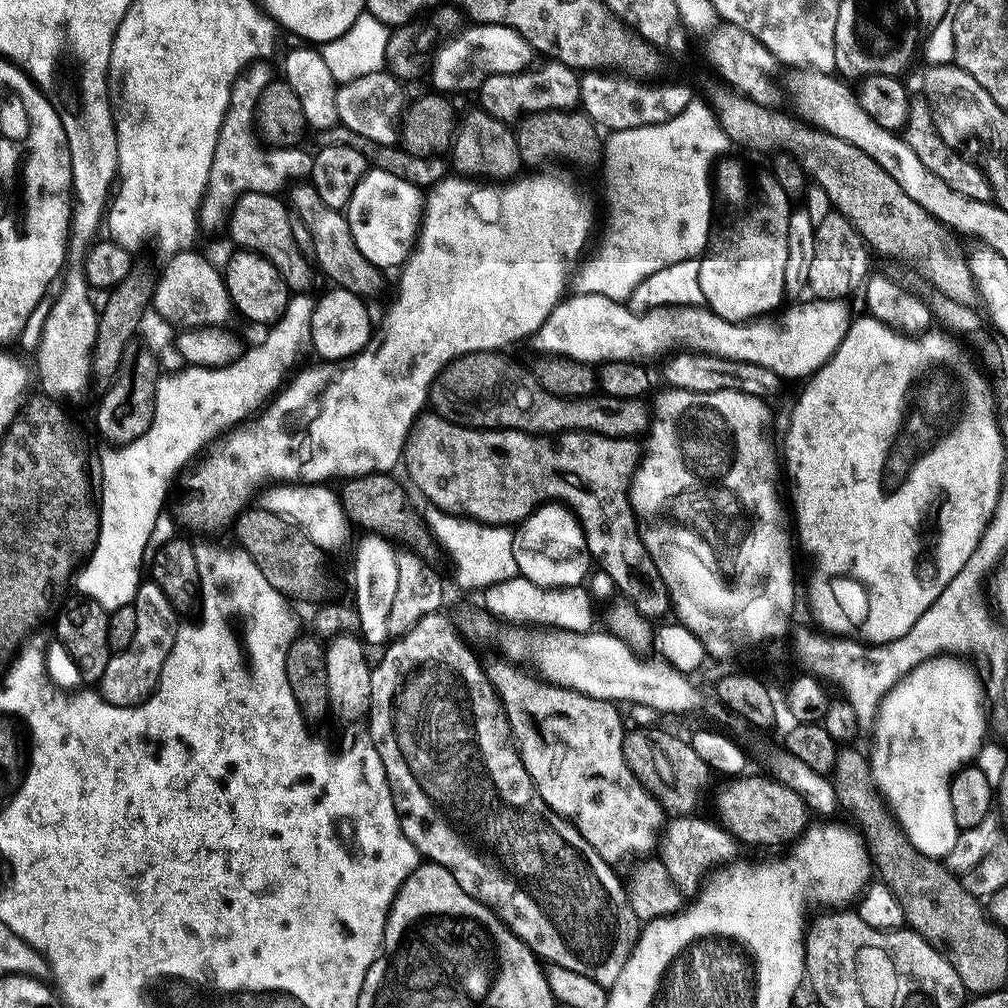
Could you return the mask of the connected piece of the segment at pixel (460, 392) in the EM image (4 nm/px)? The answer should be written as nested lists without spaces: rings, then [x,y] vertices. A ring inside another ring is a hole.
[[[497,350],[494,352],[471,352],[465,356],[459,356],[457,360],[451,360],[448,365],[439,372],[436,380],[432,383],[432,389],[428,391],[428,404],[431,411],[438,413],[442,418],[446,418],[450,422],[460,424],[464,428],[513,428],[519,432],[527,432],[529,434],[543,434],[545,436],[555,437],[562,432],[593,432],[594,434],[602,434],[610,438],[618,438],[619,440],[631,440],[633,438],[640,438],[647,433],[650,427],[650,408],[644,405],[643,399],[635,400],[634,398],[614,398],[613,396],[606,396],[603,394],[593,394],[590,396],[583,396],[582,398],[562,398],[550,394],[545,388],[539,384],[535,375],[531,371],[528,372],[520,364],[515,364],[510,357],[504,356],[503,351]]]

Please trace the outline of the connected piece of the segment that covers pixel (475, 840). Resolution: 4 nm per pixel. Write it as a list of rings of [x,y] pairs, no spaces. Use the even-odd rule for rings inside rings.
[[[443,611],[426,614],[426,618],[422,618],[422,622],[418,622],[418,626],[414,626],[414,630],[393,639],[383,649],[383,651],[385,650],[384,657],[378,662],[375,661],[372,669],[372,681],[370,682],[372,705],[368,708],[366,717],[369,732],[367,735],[370,737],[372,745],[378,750],[378,758],[382,758],[382,766],[386,770],[386,778],[392,791],[392,801],[396,807],[402,830],[425,861],[450,870],[450,874],[454,874],[458,886],[462,886],[462,890],[466,890],[466,894],[470,894],[475,900],[482,902],[494,912],[496,917],[530,951],[535,952],[541,961],[566,966],[566,970],[574,970],[577,974],[586,974],[586,978],[594,978],[594,982],[609,989],[618,978],[618,974],[622,974],[622,966],[626,966],[626,962],[636,945],[638,921],[634,910],[624,906],[621,907],[620,920],[615,920],[612,917],[612,908],[608,905],[608,896],[604,893],[599,878],[588,869],[587,862],[564,841],[563,834],[558,829],[551,828],[544,821],[543,814],[536,809],[538,806],[541,807],[542,801],[536,792],[536,787],[526,770],[526,766],[522,762],[520,751],[515,746],[512,727],[508,724],[508,715],[504,713],[504,704],[500,700],[500,695],[489,682],[485,665],[480,665],[476,661],[475,654],[464,645],[466,643],[465,637],[458,631],[457,625],[451,624],[444,615]]]

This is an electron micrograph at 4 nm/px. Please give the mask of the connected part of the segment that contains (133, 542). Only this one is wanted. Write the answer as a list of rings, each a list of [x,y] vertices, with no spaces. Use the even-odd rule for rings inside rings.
[[[308,294],[293,295],[284,315],[265,331],[268,333],[264,336],[264,344],[254,345],[249,352],[248,349],[241,351],[240,357],[233,364],[227,364],[225,368],[184,366],[181,367],[181,372],[172,372],[169,376],[168,373],[161,375],[156,384],[156,412],[146,434],[134,438],[129,444],[104,446],[101,450],[100,480],[98,476],[100,537],[96,539],[96,543],[100,546],[100,556],[108,556],[108,564],[112,564],[112,556],[116,556],[116,552],[128,552],[128,584],[112,584],[112,606],[109,613],[135,601],[136,592],[142,583],[140,567],[143,564],[145,567],[146,564],[144,551],[147,550],[148,543],[152,540],[152,531],[160,520],[160,511],[164,508],[164,499],[168,496],[172,479],[176,475],[179,477],[209,445],[219,440],[229,429],[243,424],[253,414],[259,413],[289,379],[290,373],[297,367],[296,359],[304,351],[309,351],[312,342],[312,315],[316,309],[316,300],[310,297]]]

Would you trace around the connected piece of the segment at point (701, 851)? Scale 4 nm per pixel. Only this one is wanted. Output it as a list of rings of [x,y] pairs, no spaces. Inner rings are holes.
[[[700,814],[671,817],[665,823],[658,837],[658,858],[666,866],[666,874],[670,874],[670,878],[674,882],[674,886],[679,890],[681,897],[695,897],[702,887],[702,881],[713,869],[737,859],[736,848],[738,849],[738,842],[726,829],[721,828],[719,823],[709,820],[703,820]]]

